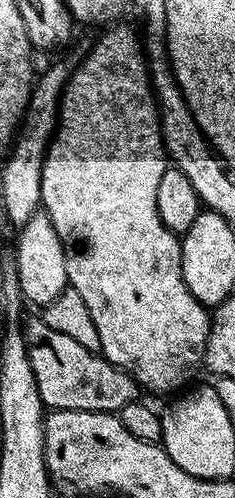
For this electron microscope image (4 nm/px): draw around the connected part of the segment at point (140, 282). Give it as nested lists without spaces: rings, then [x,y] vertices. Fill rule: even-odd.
[[[110,26],[105,29],[106,32],[94,45],[90,48],[90,53],[83,58],[82,64],[80,63],[75,67],[74,71],[70,73],[70,81],[66,83],[66,90],[62,94],[62,102],[60,105],[60,115],[58,117],[57,129],[44,153],[43,158],[43,177],[40,178],[40,194],[38,195],[40,201],[41,211],[45,212],[48,219],[52,222],[52,226],[56,226],[56,234],[60,234],[60,242],[64,246],[64,254],[66,255],[66,265],[68,266],[68,284],[76,290],[84,298],[84,303],[88,306],[88,311],[92,316],[92,322],[96,324],[96,331],[100,336],[101,355],[106,357],[108,362],[112,362],[117,368],[124,369],[125,372],[130,373],[139,385],[144,386],[150,392],[174,392],[177,388],[185,389],[187,387],[186,379],[197,370],[198,364],[203,363],[206,354],[206,339],[210,333],[210,317],[211,313],[208,311],[207,305],[198,301],[194,295],[188,290],[188,286],[182,277],[182,242],[179,233],[168,230],[168,226],[164,226],[164,222],[160,222],[160,210],[156,210],[156,189],[160,186],[160,178],[164,178],[164,170],[168,166],[168,157],[166,154],[166,147],[162,145],[162,135],[160,134],[160,126],[158,125],[158,103],[154,100],[154,90],[150,87],[150,69],[144,51],[143,41],[138,40],[138,36],[130,28],[118,28],[122,26]]]

